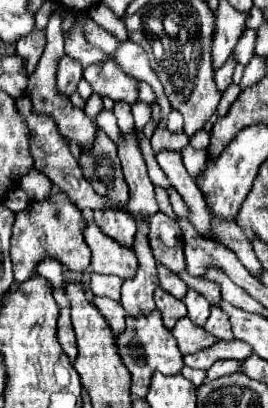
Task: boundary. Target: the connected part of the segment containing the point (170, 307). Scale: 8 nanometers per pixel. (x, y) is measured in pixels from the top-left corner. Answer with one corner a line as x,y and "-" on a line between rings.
157,289
155,291
155,305
157,309
161,311
161,317
163,317
163,325
167,329
173,329
173,325
177,323
177,319
181,319
183,315
187,315
187,307
183,301
175,299
173,295
165,293
163,289

